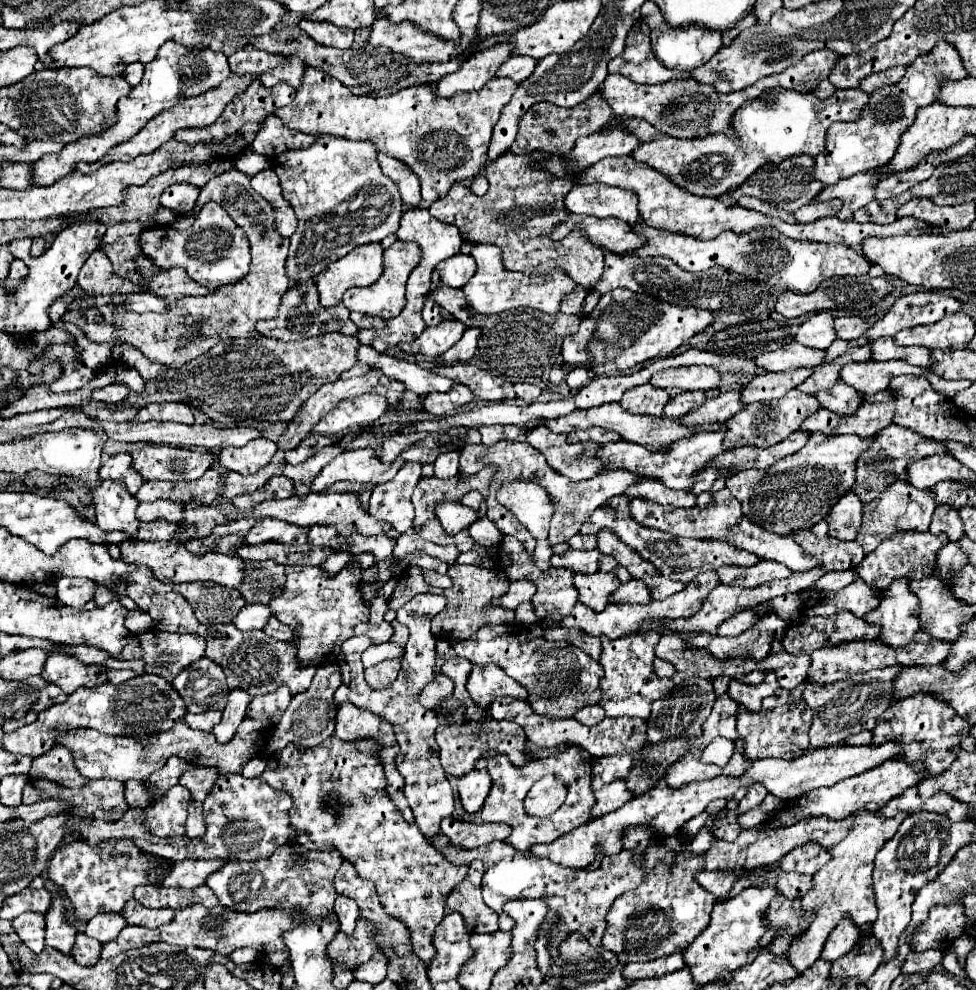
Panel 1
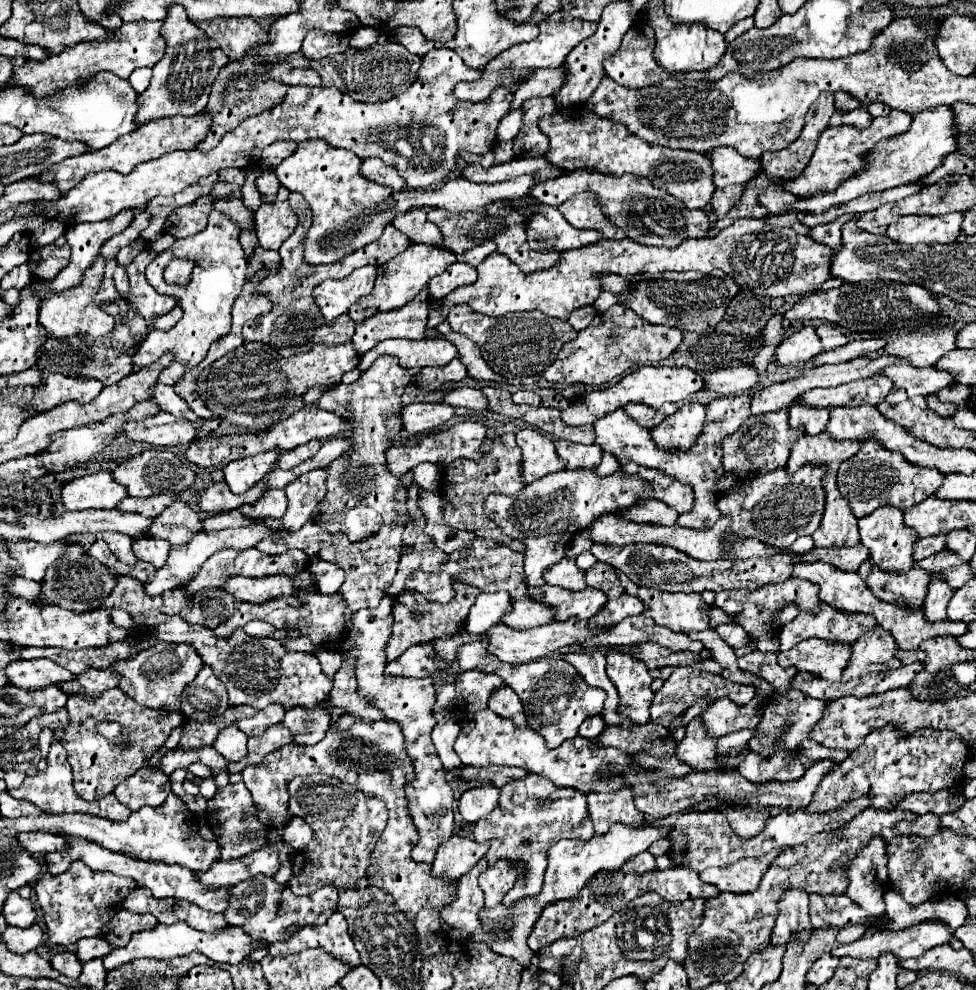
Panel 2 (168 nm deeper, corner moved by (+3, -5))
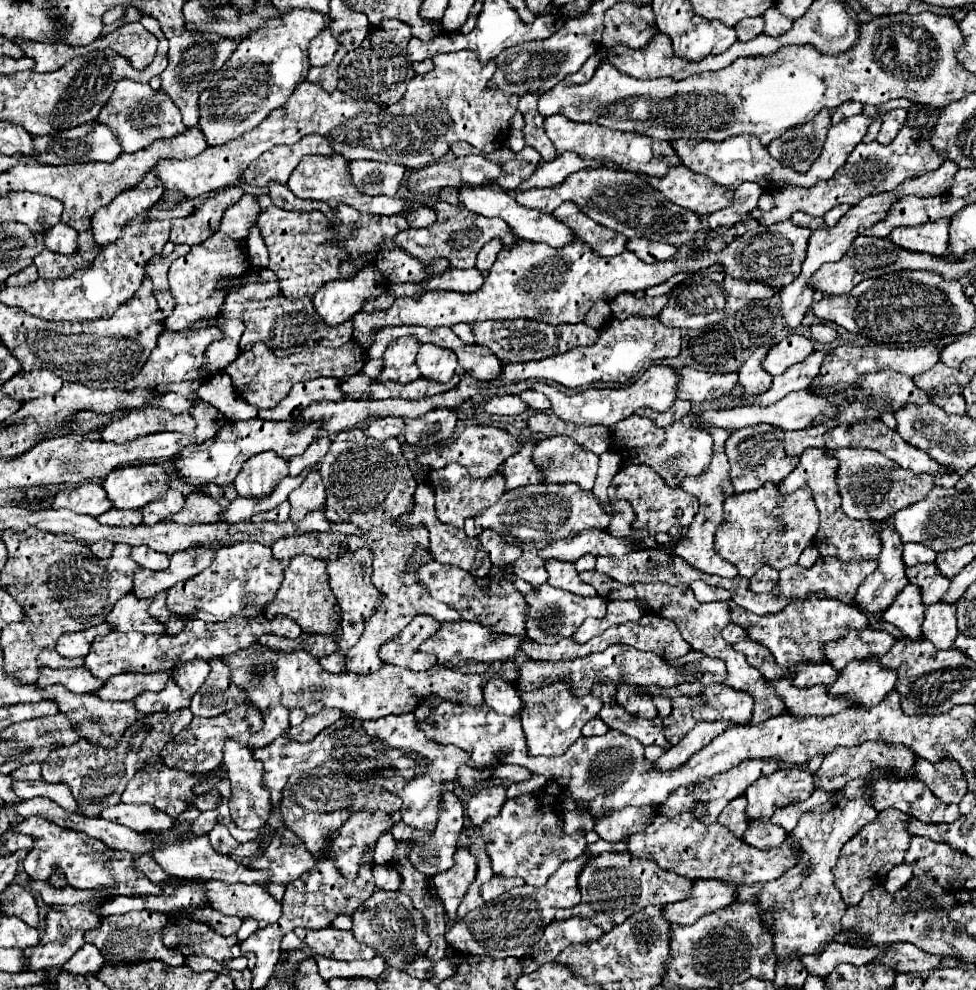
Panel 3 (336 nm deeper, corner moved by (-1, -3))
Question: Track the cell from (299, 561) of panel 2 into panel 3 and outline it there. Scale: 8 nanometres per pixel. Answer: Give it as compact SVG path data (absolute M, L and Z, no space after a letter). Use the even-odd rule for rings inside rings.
M241 542L223 546L211 566L201 574L181 582L167 592L167 604L175 614L191 614L207 622L221 622L231 616L259 616L271 602L271 592L281 584L285 564L271 556L271 548L259 542Z

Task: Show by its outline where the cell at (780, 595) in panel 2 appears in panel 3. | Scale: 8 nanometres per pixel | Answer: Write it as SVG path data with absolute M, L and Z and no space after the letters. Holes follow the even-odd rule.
M807 598L801 602L791 602L785 610L777 614L765 614L757 616L741 606L731 604L731 620L745 628L747 632L753 632L757 626L757 634L747 634L755 642L761 642L765 646L775 662L783 668L791 668L797 662L821 662L825 660L821 646L829 640L843 638L849 628L869 628L865 622L865 616L851 604L837 602L837 598Z

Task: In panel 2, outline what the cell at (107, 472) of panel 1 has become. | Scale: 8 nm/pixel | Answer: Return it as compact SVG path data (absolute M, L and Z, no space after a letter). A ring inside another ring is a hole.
M105 470L73 480L65 484L61 492L67 510L111 510L125 496L125 488L121 488L121 484L117 486L111 472Z

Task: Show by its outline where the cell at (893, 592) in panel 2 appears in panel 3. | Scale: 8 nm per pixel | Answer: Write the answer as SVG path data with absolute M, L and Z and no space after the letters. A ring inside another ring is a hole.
M907 584L901 594L893 600L893 606L885 610L883 620L897 626L907 638L919 638L921 636L921 622L923 622L925 604L921 602L921 590L917 586Z

